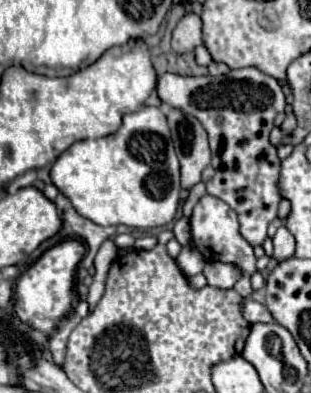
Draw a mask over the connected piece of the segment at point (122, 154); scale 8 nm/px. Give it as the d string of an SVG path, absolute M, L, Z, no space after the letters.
M143 106L137 112L125 114L121 128L111 136L75 142L55 160L49 174L57 190L71 200L77 214L99 226L125 224L133 228L157 228L171 222L179 206L179 160L173 150L167 118L155 106Z

